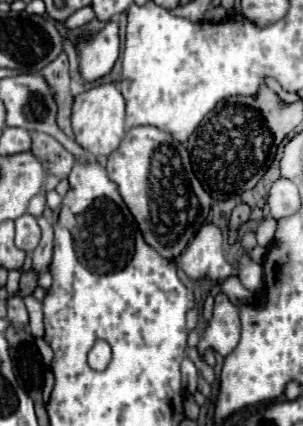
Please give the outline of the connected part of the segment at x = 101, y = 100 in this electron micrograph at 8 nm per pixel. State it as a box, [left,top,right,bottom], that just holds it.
[72,83,126,157]

